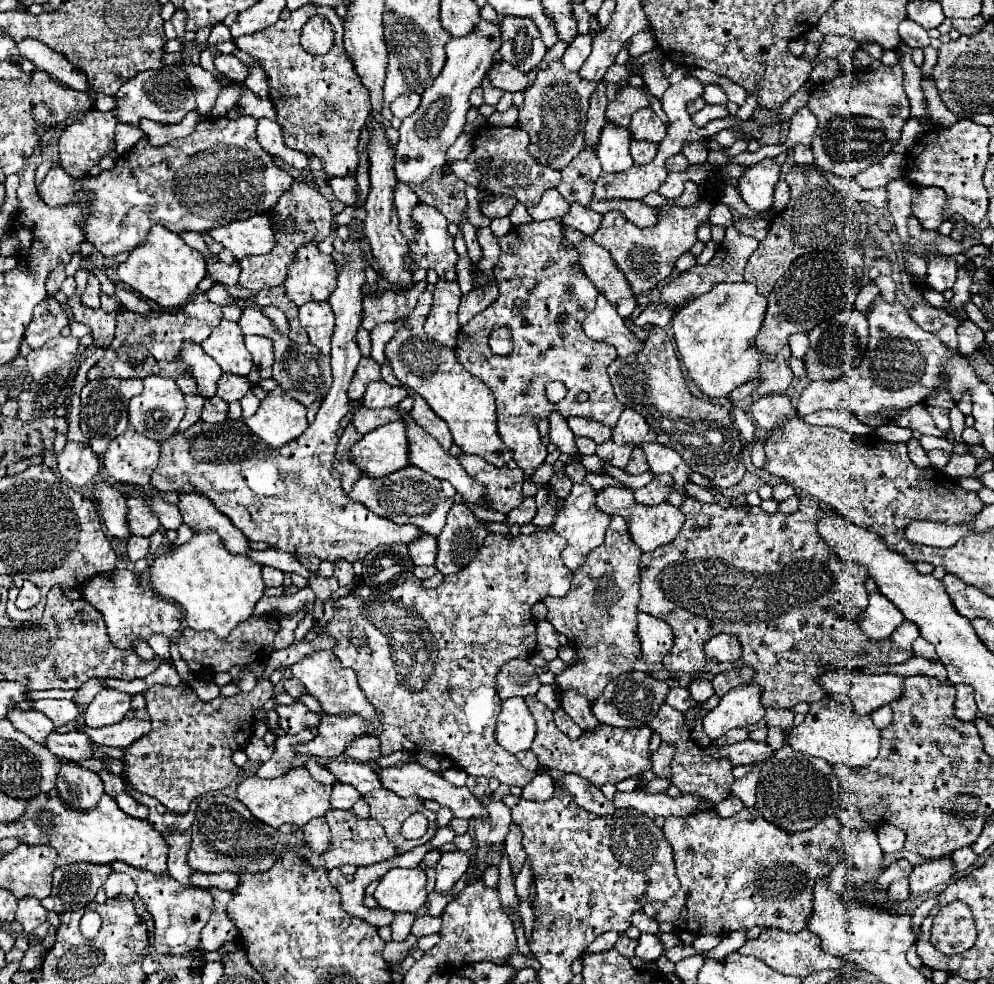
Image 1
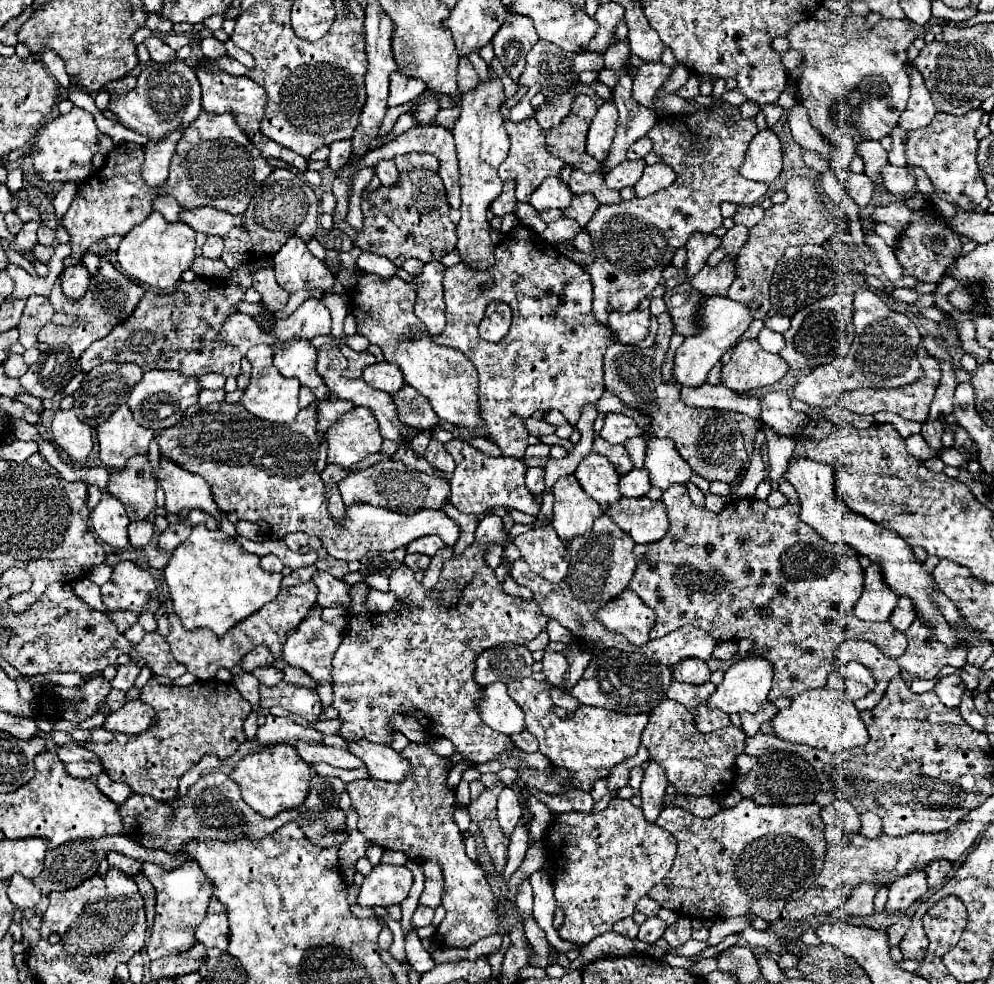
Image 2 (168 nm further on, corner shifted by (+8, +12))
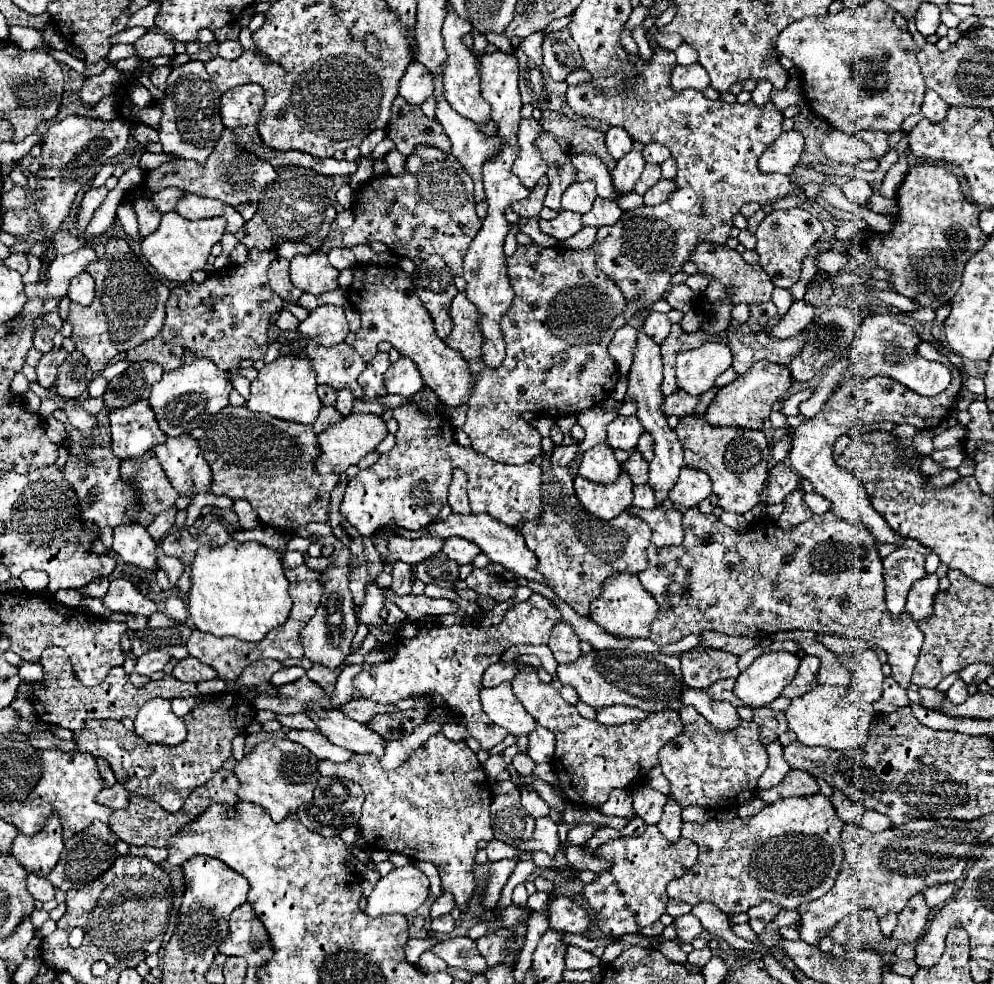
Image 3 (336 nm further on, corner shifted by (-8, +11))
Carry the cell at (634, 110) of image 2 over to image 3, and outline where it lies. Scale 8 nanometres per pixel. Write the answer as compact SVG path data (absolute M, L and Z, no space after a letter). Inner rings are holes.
M634 142L632 150L616 162L616 168L612 170L612 180L614 180L616 190L624 194L634 190L634 184L640 178L640 172L646 164L642 158L642 148L644 148L642 142Z

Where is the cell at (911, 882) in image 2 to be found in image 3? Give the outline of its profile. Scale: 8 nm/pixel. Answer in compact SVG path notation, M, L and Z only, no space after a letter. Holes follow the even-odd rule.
M918 892L916 896L912 896L906 904L906 908L898 914L898 924L892 932L892 936L900 942L914 942L918 940L918 936L924 932L926 928L926 922L928 922L928 906L926 906L926 900L924 900L924 894Z

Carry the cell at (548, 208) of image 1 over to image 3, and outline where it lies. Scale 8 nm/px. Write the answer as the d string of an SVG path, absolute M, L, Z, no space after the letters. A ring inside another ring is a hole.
M574 182L562 194L562 210L586 214L596 198L594 182Z

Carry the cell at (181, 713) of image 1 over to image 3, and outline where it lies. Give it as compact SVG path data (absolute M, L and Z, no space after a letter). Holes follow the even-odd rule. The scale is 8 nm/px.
M222 692L208 696L192 712L184 716L188 736L176 746L148 744L134 732L124 730L116 720L90 720L82 732L74 736L80 752L100 756L112 766L116 780L124 784L132 794L148 796L168 812L178 812L190 792L210 780L218 772L226 758L232 754L232 740L236 736L248 736L246 730L254 720L254 706L242 692Z

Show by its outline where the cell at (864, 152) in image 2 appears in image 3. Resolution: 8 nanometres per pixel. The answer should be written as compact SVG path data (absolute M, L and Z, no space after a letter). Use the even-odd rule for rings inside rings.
M868 130L868 132L860 132L858 138L862 138L864 142L870 144L876 160L882 160L884 154L888 152L888 136L884 132L870 132Z

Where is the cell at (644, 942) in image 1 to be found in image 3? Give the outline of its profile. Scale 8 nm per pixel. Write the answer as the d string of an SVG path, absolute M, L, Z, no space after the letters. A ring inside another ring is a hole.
M684 914L684 916L676 918L674 926L676 926L676 934L678 934L680 942L692 942L704 930L702 924L700 924L700 920L694 918L692 914Z

